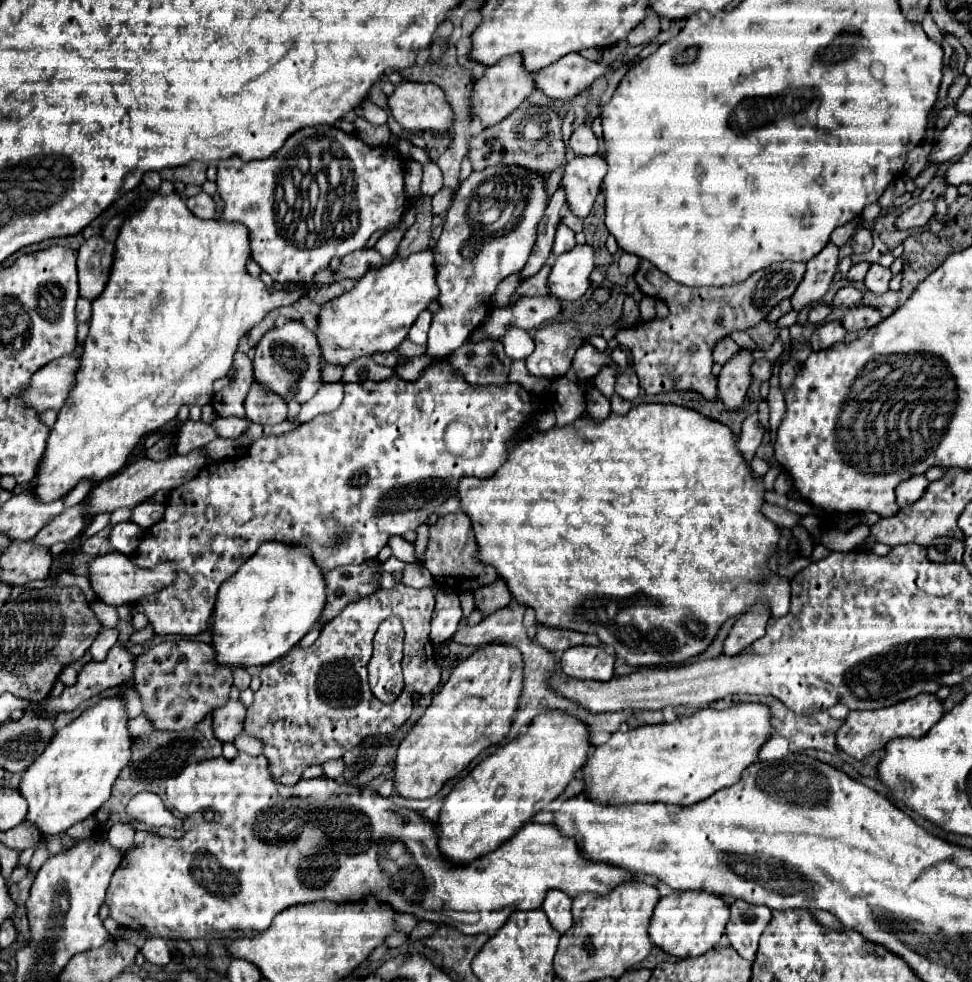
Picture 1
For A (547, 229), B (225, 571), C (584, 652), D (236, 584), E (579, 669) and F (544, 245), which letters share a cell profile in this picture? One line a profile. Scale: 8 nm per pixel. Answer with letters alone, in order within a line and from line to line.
A F
B
C E
D

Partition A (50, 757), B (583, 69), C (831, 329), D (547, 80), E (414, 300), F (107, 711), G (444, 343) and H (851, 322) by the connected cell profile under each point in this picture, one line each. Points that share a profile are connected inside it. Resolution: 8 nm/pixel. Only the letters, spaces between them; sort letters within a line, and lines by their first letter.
A F
B D
C
E
G
H

